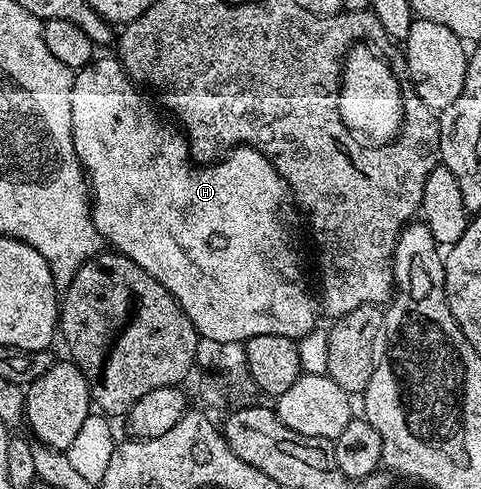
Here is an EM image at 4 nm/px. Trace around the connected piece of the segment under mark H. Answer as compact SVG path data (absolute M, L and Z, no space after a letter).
M95 59L85 68L77 69L74 85L72 86L72 130L74 131L74 149L78 159L82 161L83 169L88 177L88 191L92 197L92 215L94 225L101 233L103 241L111 249L117 250L121 255L136 262L156 282L160 282L168 289L184 314L192 322L203 340L215 340L221 344L242 344L260 334L280 334L289 340L301 341L314 328L314 319L320 316L316 307L316 300L310 297L306 289L306 280L302 277L302 268L298 265L298 252L290 241L290 232L282 221L278 211L282 203L288 200L288 189L282 176L270 165L270 159L257 152L255 148L239 146L225 158L199 166L190 155L190 145L187 144L185 135L173 123L165 124L156 113L150 109L150 104L137 92L135 81L126 75L126 71L117 59Z

